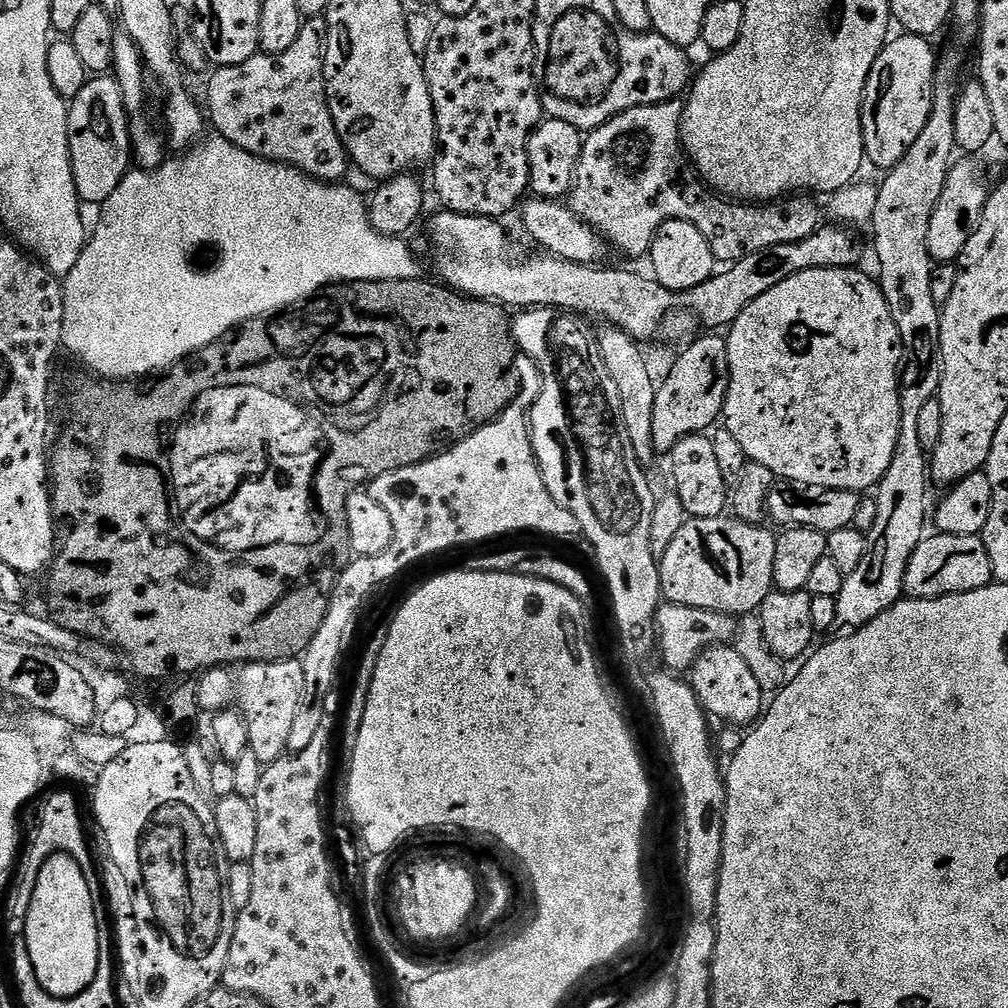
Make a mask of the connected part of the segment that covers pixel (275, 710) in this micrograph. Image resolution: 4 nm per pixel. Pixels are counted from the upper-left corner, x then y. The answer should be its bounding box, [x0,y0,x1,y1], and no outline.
[198,659,304,766]

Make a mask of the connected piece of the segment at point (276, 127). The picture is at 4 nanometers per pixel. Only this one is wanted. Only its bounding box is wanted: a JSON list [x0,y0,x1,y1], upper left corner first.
[206,16,350,182]

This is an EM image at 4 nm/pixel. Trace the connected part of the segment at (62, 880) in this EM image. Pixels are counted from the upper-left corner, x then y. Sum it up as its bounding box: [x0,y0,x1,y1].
[23,852,99,999]

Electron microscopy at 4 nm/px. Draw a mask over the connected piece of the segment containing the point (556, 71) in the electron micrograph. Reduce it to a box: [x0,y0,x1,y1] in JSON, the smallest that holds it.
[536,12,614,110]

